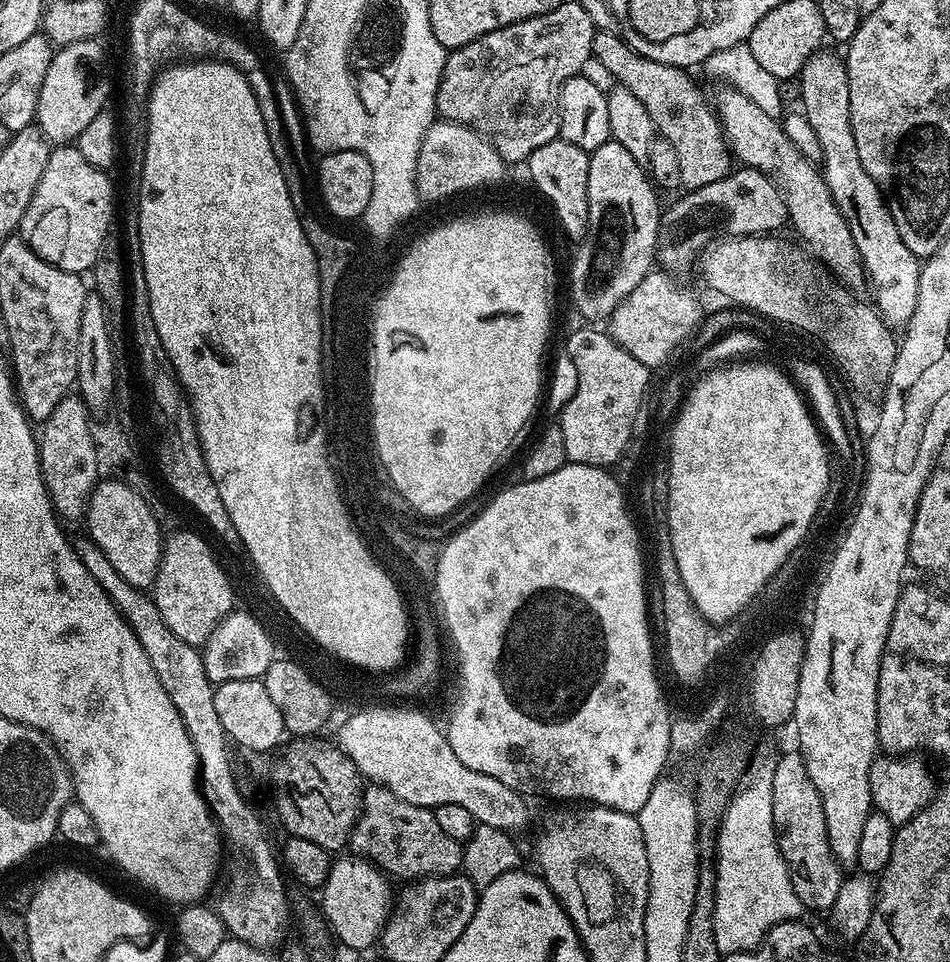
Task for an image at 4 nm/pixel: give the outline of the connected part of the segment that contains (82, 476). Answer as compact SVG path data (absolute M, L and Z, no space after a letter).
M69 394L58 402L54 414L46 418L38 428L40 449L40 473L48 495L52 498L52 511L61 521L85 519L88 500L96 489L101 475L101 461L96 458L97 437L92 436L92 424L88 421L90 409L79 395Z

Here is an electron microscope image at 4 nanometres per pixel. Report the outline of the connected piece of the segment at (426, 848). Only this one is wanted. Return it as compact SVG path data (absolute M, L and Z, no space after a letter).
M368 786L362 792L360 816L352 828L350 848L357 857L373 862L389 877L415 882L426 876L454 876L464 864L465 845L445 834L435 811L414 806L388 788Z

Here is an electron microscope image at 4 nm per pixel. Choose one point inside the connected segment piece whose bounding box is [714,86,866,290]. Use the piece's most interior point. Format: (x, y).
(757, 140)

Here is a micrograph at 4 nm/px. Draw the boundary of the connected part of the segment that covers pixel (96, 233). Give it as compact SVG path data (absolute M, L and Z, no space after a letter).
M75 146L53 147L50 158L46 162L46 170L42 170L42 178L38 178L38 190L34 190L34 198L30 198L30 206L26 206L26 214L18 229L21 240L25 240L50 266L58 266L58 270L87 273L96 264L104 241L109 239L112 228L112 206L114 207L114 187L109 173L103 168L90 166L86 158Z

